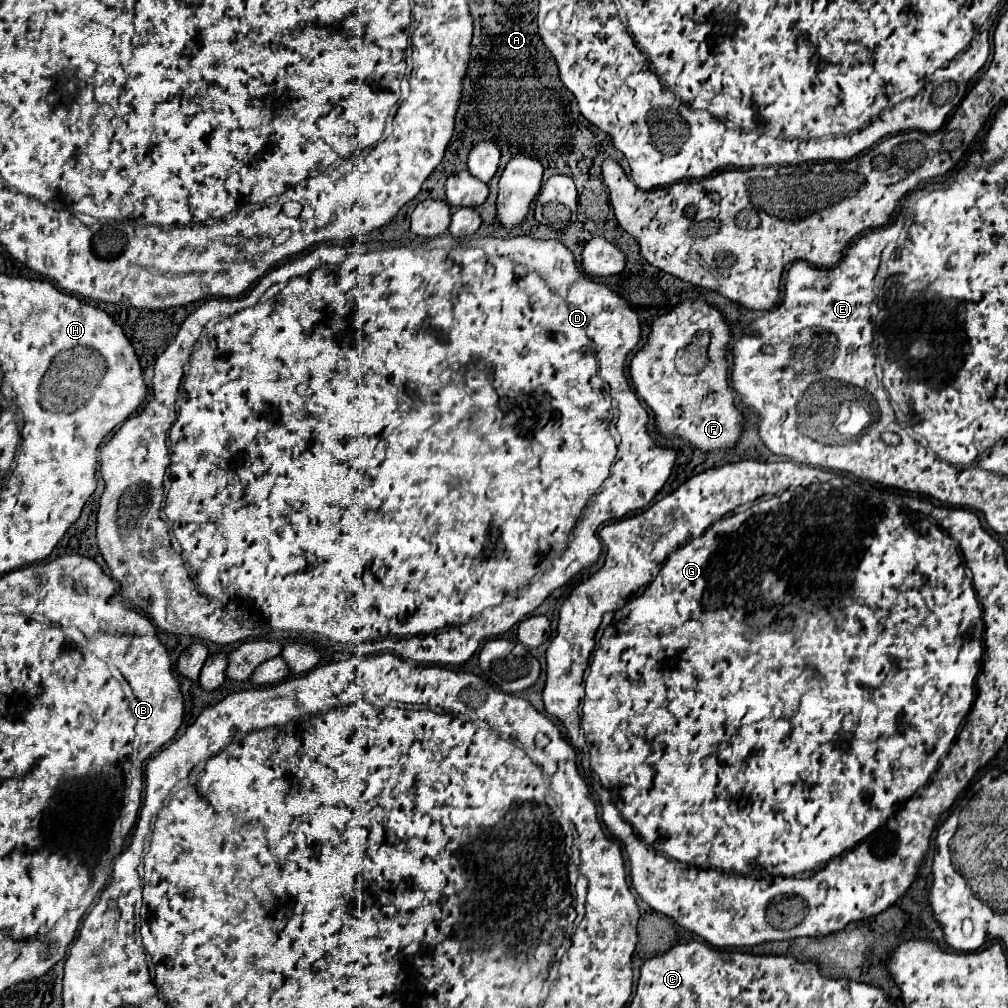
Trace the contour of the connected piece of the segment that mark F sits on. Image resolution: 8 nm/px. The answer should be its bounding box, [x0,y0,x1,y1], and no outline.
[631,300,745,452]

